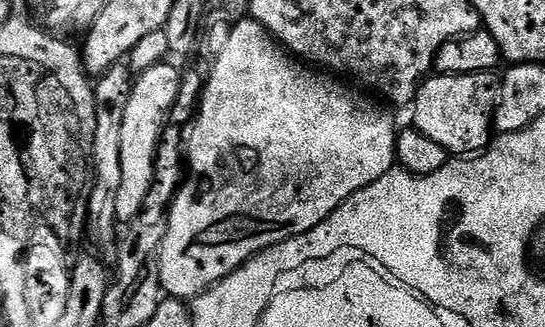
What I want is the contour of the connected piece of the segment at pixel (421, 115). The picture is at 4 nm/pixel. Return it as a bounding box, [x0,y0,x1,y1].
[411,71,499,157]

